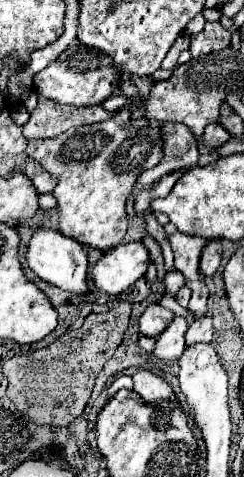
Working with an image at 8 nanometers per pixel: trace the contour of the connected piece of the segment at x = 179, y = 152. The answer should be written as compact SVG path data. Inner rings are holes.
M165 122L163 124L163 160L151 168L151 170L145 170L137 184L132 191L126 202L126 212L129 217L135 216L134 200L135 194L157 182L161 176L173 172L173 170L179 170L179 168L193 168L197 164L197 156L199 156L199 150L197 150L197 140L195 136L191 134L191 130L183 124L175 124L175 122Z

